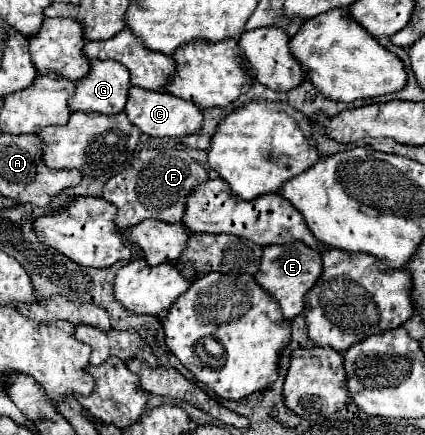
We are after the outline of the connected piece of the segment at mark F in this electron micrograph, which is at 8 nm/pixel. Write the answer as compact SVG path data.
M147 148L145 156L135 158L129 168L125 168L115 178L107 180L107 184L103 186L103 198L117 208L115 224L119 228L135 226L135 224L139 224L139 222L143 222L147 218L161 220L161 222L179 222L181 216L183 216L183 210L185 210L185 198L187 198L187 194L191 194L191 190L195 190L195 186L199 186L199 184L203 184L207 180L209 180L209 172L203 166L199 166L185 150Z

